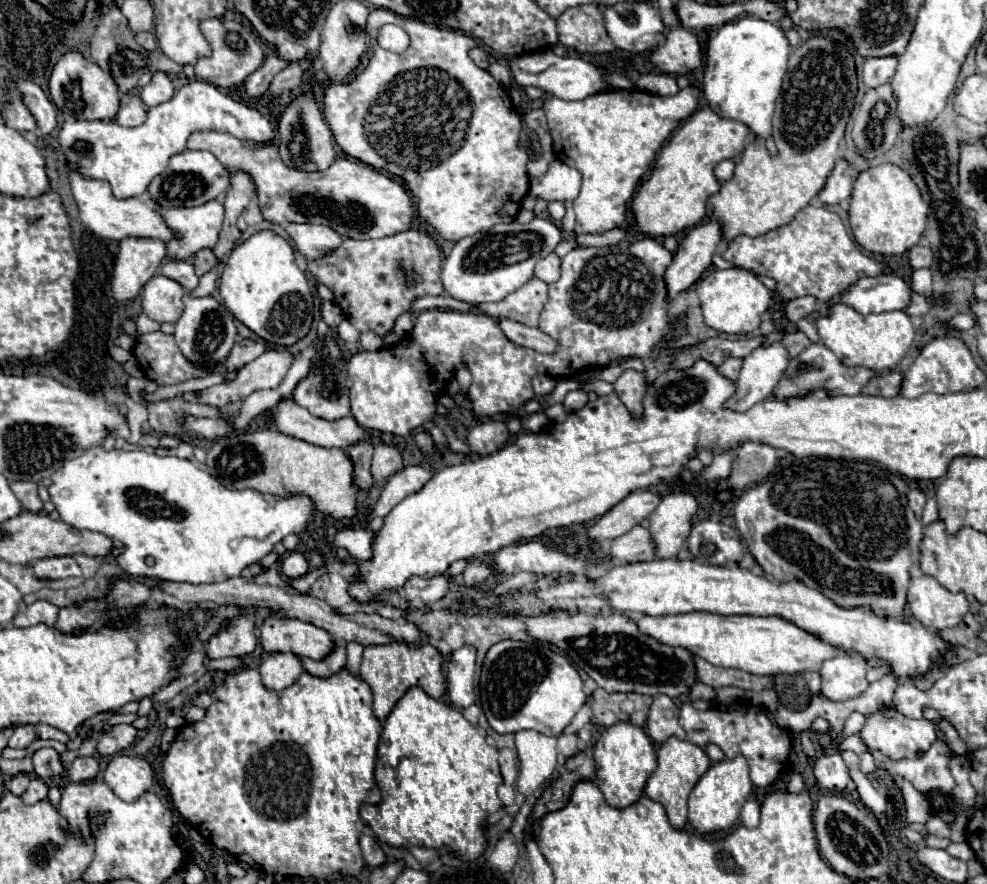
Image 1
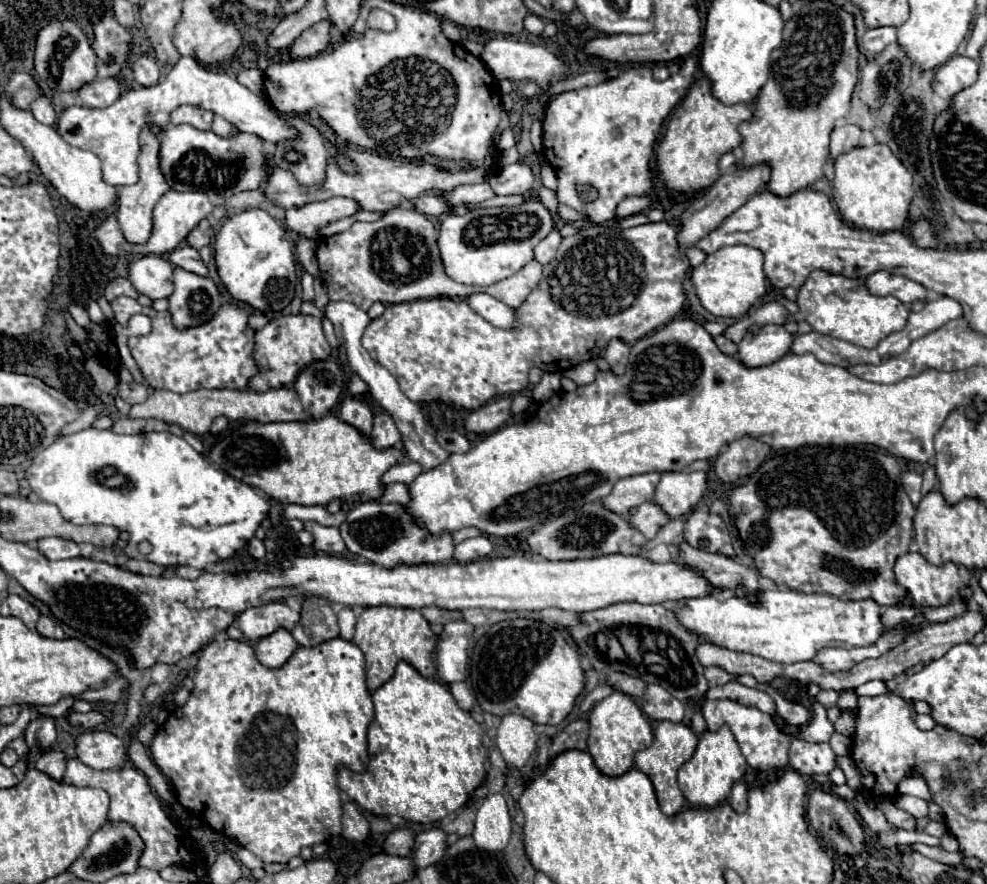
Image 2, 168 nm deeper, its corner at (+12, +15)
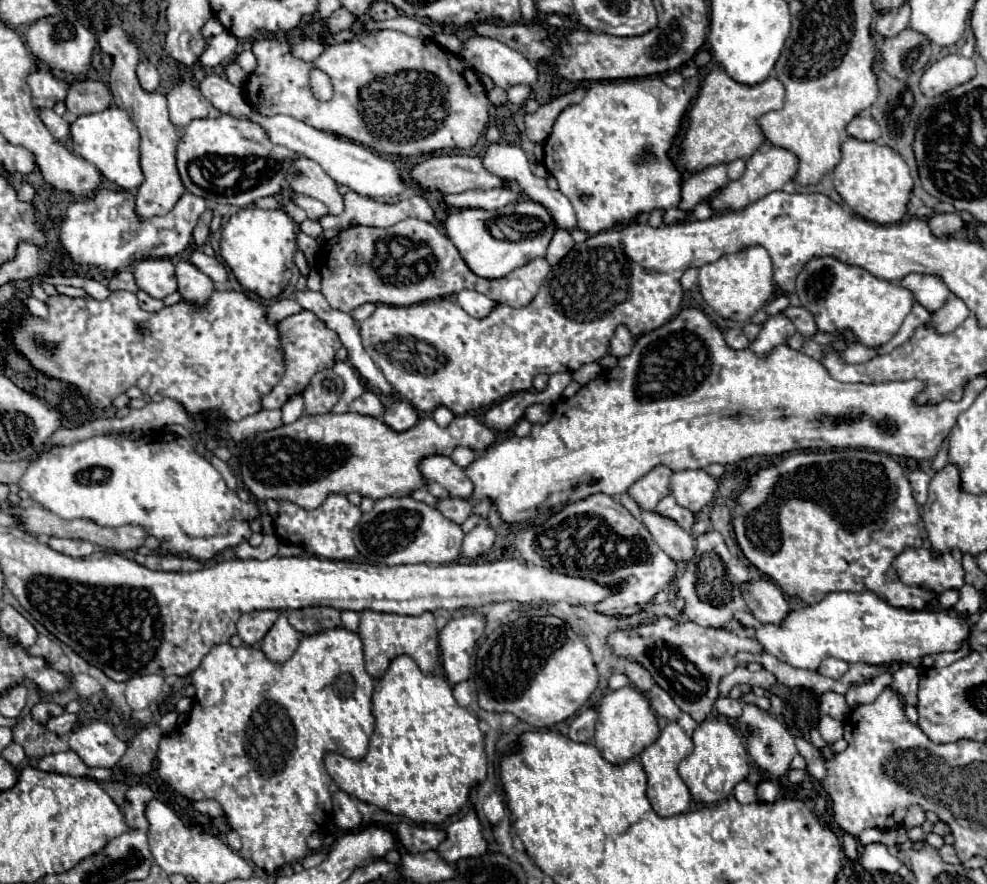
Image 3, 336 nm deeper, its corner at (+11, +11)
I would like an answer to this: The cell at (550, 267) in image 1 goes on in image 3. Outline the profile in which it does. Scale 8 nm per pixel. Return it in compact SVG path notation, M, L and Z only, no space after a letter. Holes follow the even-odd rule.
M556 229L550 245L548 245L548 251L546 251L546 261L550 265L556 265L556 261L560 261L564 257L564 253L568 253L568 249L572 249L574 241L570 237L570 231L566 229Z

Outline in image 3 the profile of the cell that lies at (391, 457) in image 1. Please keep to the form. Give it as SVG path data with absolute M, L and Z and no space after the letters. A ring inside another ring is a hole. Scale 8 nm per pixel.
M394 401L390 407L386 407L382 421L396 433L408 431L410 427L414 427L418 423L418 413L416 409L406 403L406 401Z

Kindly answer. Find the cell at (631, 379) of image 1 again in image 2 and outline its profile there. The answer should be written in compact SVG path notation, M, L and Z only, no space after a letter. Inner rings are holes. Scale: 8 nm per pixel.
M611 339L603 357L611 365L611 371L623 373L625 365L627 365L627 359L629 359L629 345L621 339Z

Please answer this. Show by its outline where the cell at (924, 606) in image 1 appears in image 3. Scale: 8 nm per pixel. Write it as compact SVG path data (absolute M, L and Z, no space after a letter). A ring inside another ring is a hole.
M926 547L906 549L894 559L894 569L904 585L922 587L932 593L944 593L948 589L960 589L964 585L962 563L950 553L932 557Z

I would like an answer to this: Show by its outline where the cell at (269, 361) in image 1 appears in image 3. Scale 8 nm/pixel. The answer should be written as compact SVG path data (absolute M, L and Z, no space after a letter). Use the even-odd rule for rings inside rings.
M300 311L296 315L290 315L278 323L278 333L282 341L282 351L284 351L284 367L286 373L280 379L280 383L262 397L262 407L264 409L280 409L292 395L302 393L312 379L312 375L320 369L330 369L334 365L334 355L342 347L340 339L336 333L332 333L324 321L320 321L314 313Z

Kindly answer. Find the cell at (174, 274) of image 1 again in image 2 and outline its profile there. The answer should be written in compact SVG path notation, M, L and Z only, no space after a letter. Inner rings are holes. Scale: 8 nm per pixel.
M183 245L183 247L177 247L169 253L169 261L177 267L183 267L185 271L191 271L191 273L197 273L201 277L207 277L207 267L205 263L201 261L199 257L199 251L195 247L189 247L189 245Z

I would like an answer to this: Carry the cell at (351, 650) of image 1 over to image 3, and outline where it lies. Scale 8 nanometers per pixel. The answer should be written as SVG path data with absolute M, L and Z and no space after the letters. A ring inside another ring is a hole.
M344 611L341 613L341 625L348 631L358 631L360 625L360 615L356 611Z

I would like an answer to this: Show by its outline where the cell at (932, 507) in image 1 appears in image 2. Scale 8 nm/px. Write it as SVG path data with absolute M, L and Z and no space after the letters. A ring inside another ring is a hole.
M931 463L931 465L925 469L925 473L923 473L923 495L929 493L929 491L933 491L937 485L939 485L939 481L937 481L937 475L935 475L935 467L933 467L933 463Z

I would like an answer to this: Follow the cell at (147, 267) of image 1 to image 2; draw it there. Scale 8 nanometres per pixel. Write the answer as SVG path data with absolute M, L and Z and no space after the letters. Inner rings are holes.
M145 125L139 135L141 153L139 153L139 181L129 187L119 187L119 207L117 207L117 221L121 231L129 243L147 243L151 237L151 215L157 201L167 193L171 187L163 181L163 173L159 173L159 131L153 131L153 125Z

